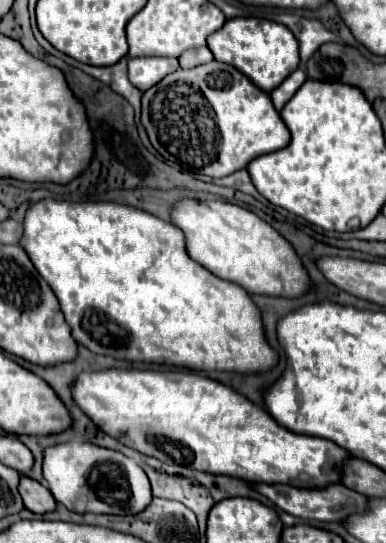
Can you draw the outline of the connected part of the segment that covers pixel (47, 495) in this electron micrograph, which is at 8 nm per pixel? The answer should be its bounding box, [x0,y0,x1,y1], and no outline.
[19,477,57,515]

